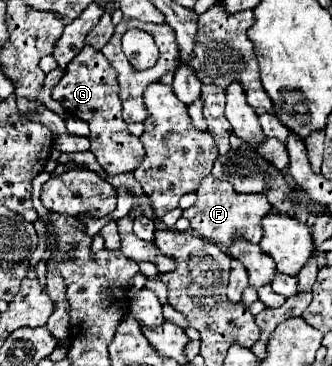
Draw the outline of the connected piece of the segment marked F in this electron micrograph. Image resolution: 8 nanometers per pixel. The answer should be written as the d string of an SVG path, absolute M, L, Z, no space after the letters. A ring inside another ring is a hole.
M208 175L200 183L196 195L198 195L196 203L184 211L184 217L190 221L194 235L210 243L220 243L222 247L228 247L238 235L248 239L250 243L260 243L262 239L260 221L272 211L266 195L240 195L230 187L230 183L220 181L212 175Z

